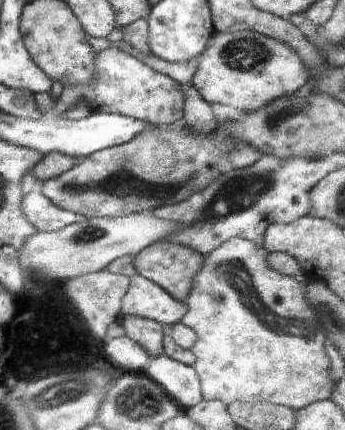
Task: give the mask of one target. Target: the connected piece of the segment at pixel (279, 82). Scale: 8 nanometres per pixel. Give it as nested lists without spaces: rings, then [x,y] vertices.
[[[240,30],[218,32],[212,45],[200,55],[198,71],[190,84],[208,103],[221,103],[240,111],[253,112],[279,97],[298,92],[306,85],[308,77],[310,69],[300,61],[300,55],[290,45],[255,31]]]

